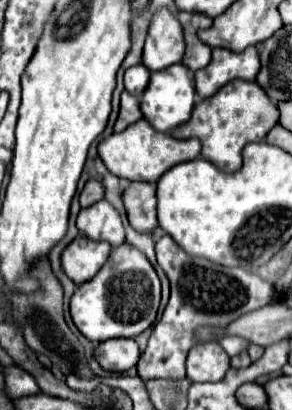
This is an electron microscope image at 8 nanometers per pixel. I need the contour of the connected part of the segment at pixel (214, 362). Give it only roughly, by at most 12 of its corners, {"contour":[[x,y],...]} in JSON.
{"contour":[[216,342],[198,344],[186,360],[192,382],[220,382],[230,356]]}

